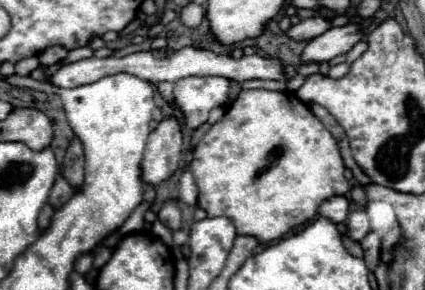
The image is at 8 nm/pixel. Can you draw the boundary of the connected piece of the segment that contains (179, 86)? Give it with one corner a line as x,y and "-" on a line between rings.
186,77
174,83
174,99
190,129
206,123
210,109
224,105
230,81
224,77

